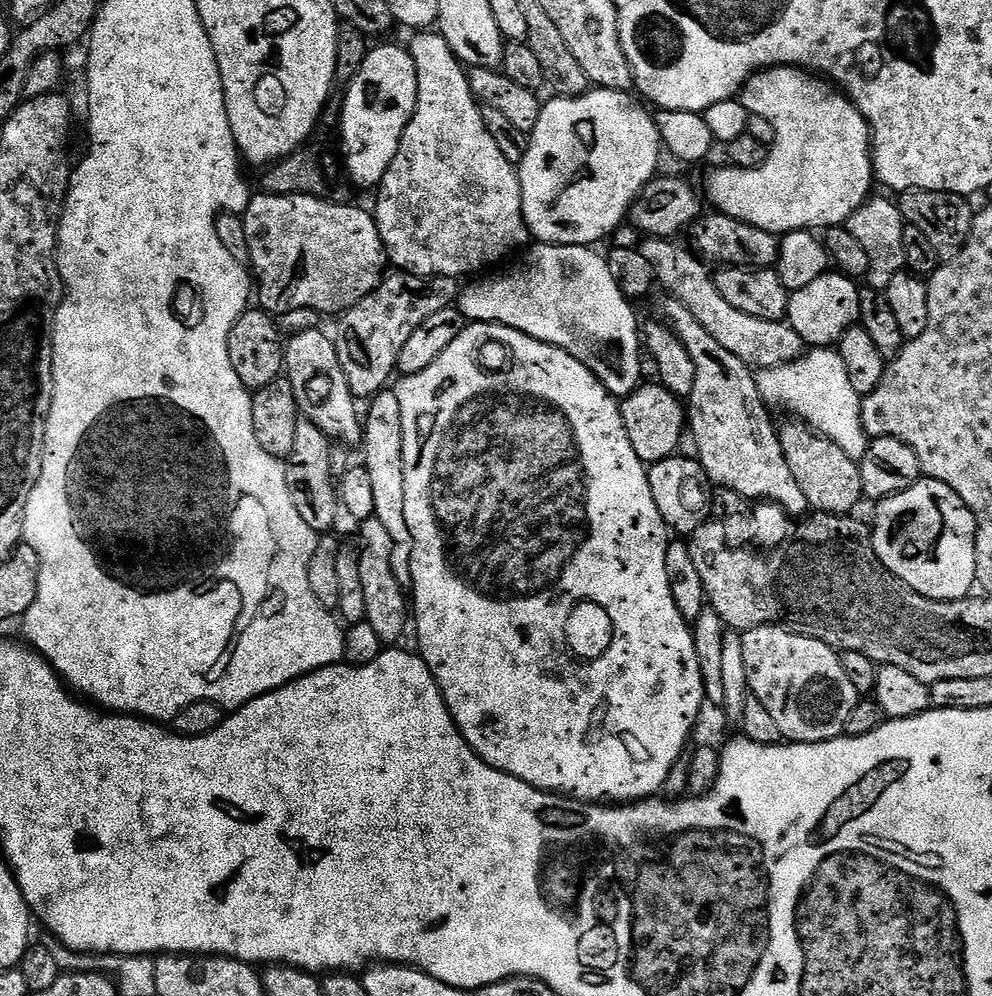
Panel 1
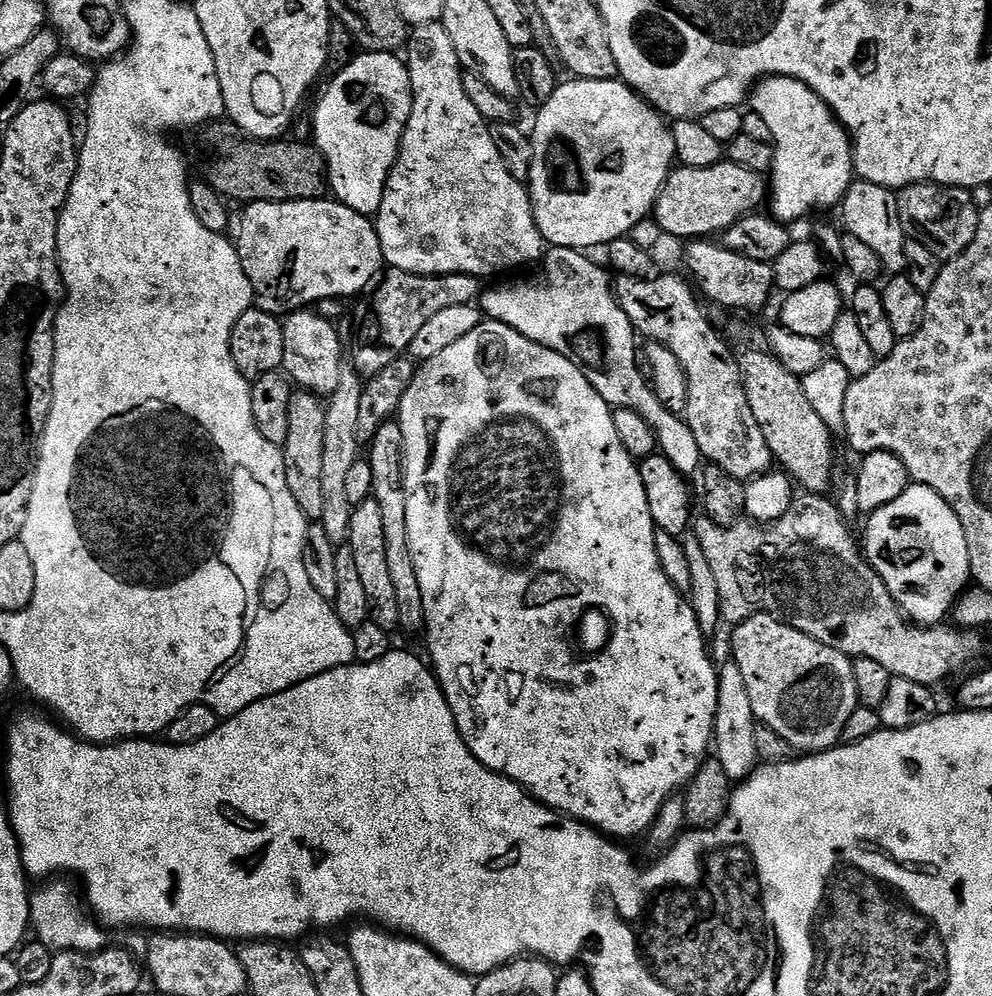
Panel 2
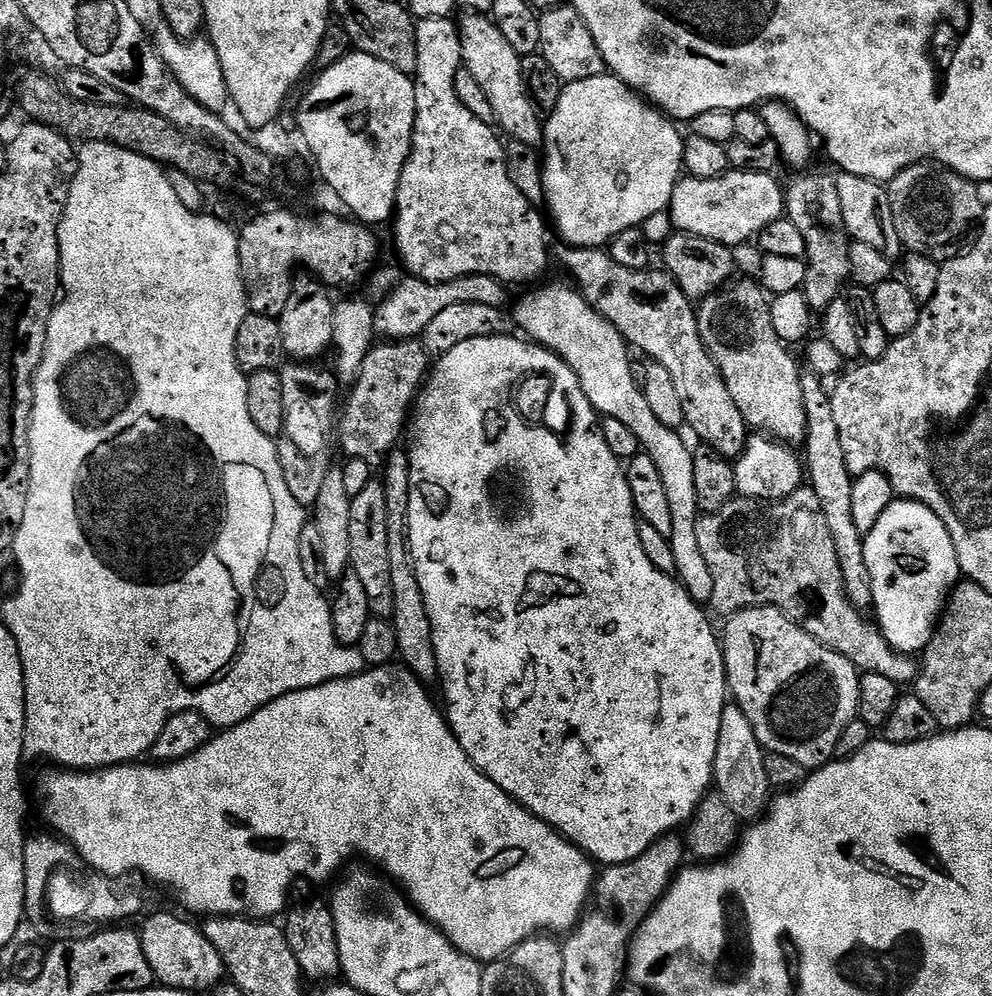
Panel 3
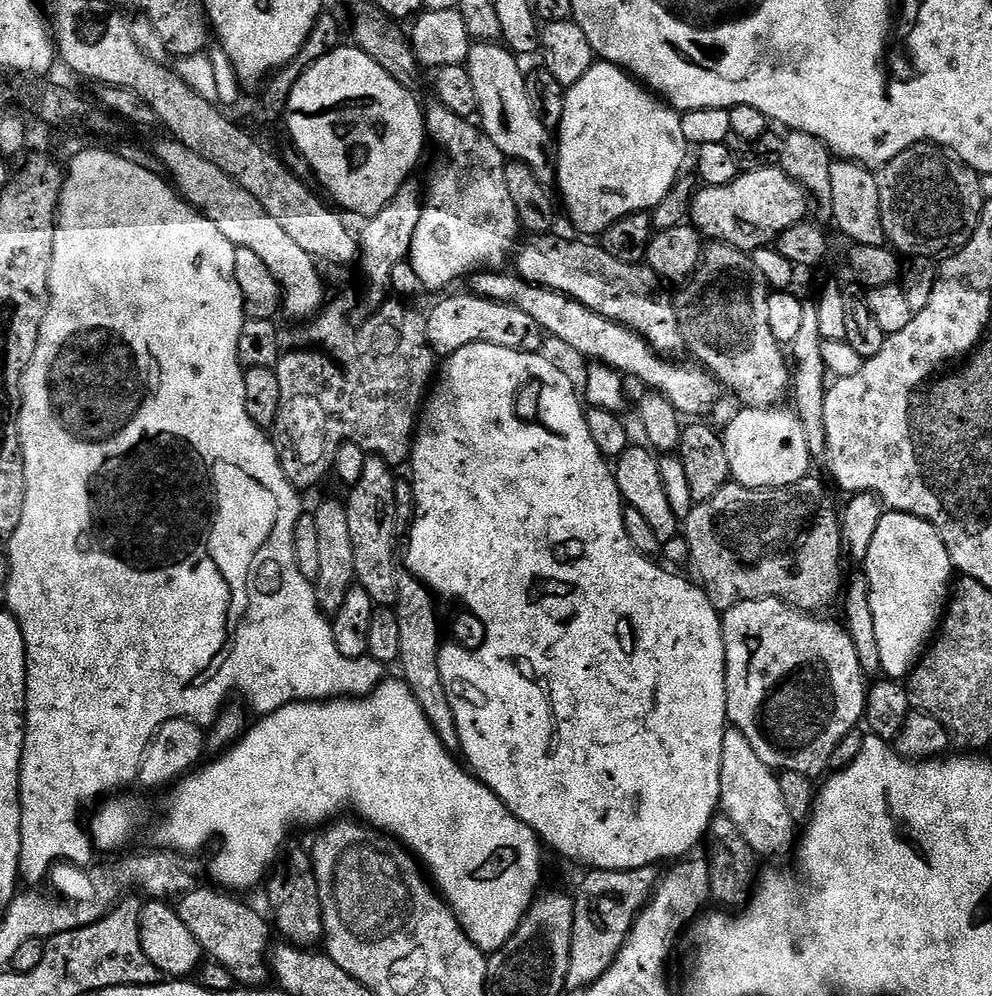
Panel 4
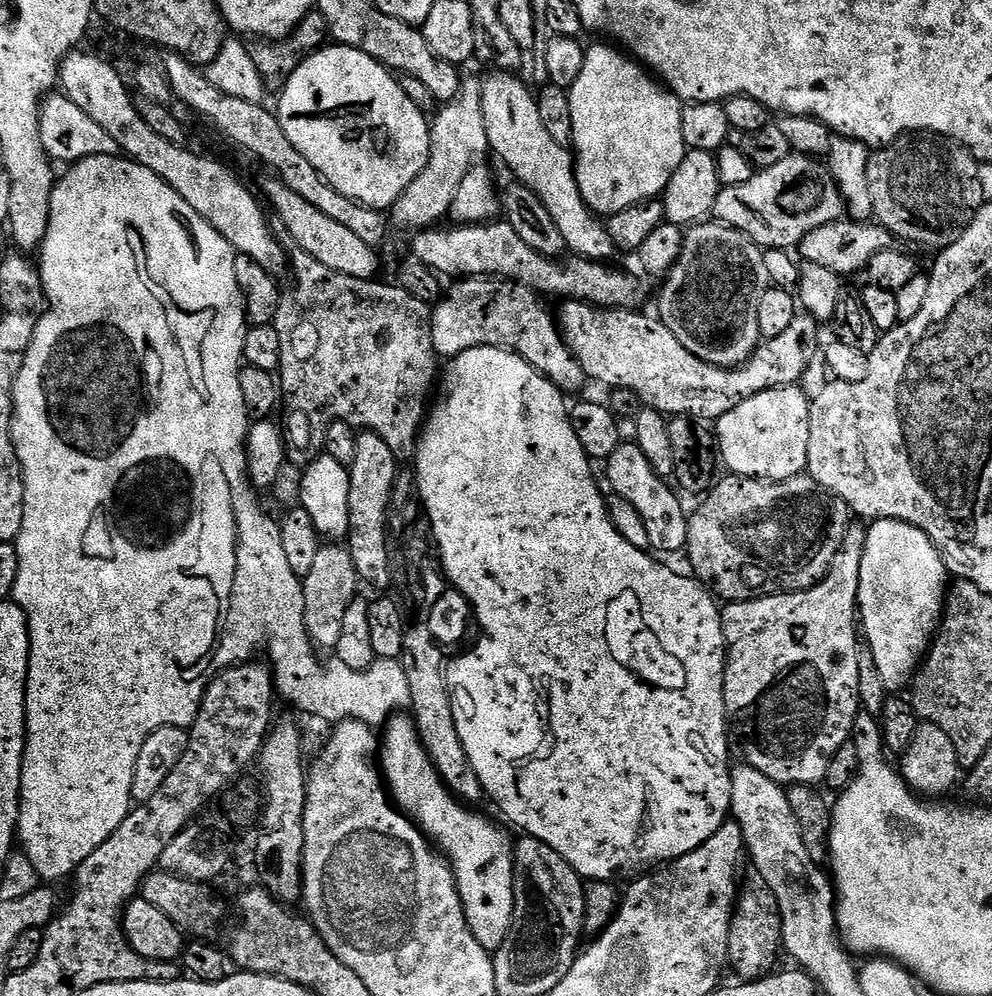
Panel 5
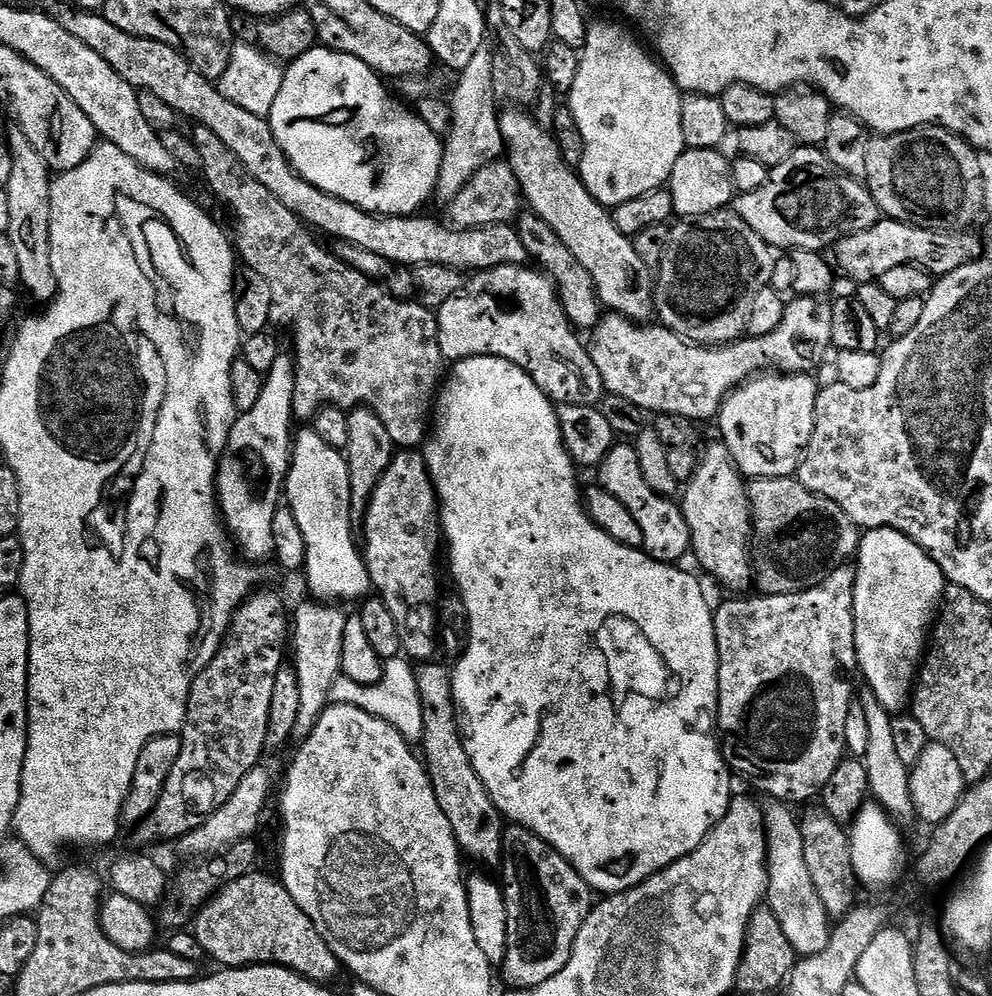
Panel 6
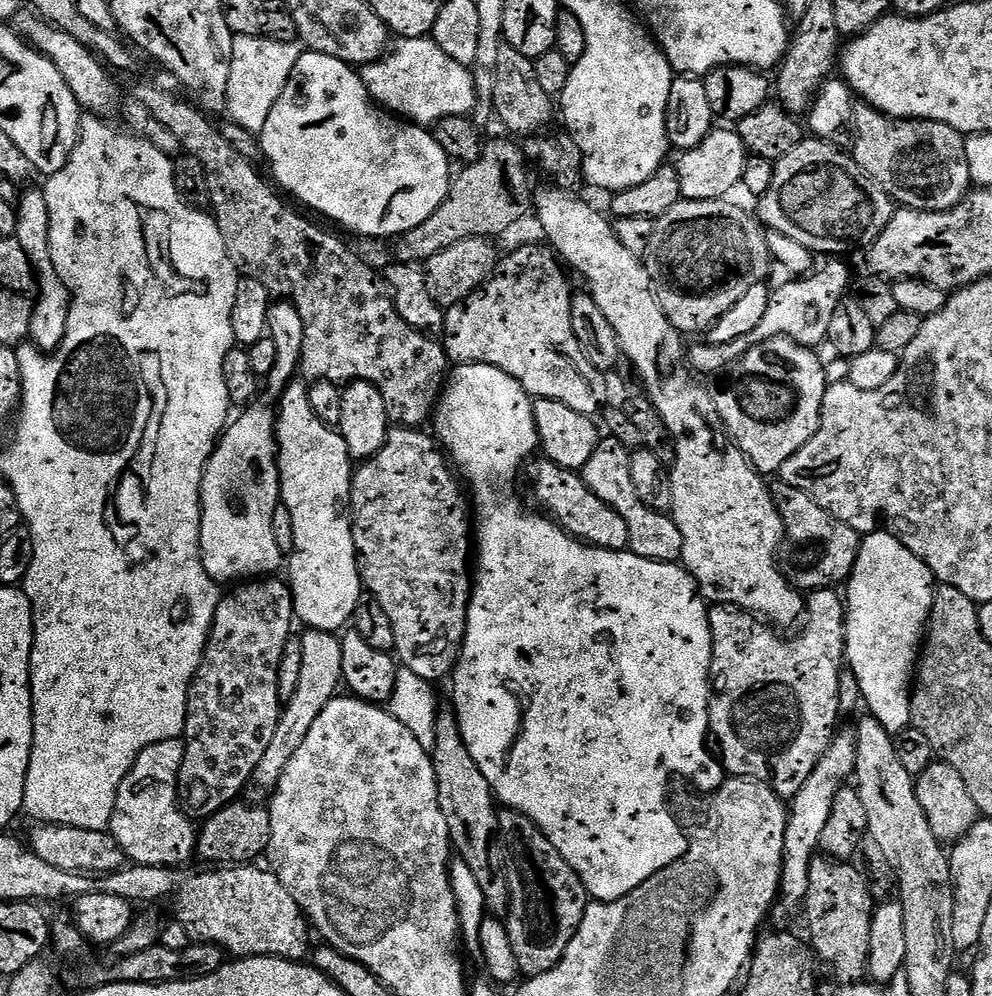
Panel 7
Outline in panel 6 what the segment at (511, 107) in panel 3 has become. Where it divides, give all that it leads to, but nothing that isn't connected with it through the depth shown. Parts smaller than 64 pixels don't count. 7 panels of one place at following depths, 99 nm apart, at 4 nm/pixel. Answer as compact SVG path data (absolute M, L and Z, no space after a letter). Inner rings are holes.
M504 111L498 116L504 152L520 183L527 207L540 216L542 222L562 238L566 250L582 262L590 278L594 278L601 305L609 313L625 316L627 320L647 321L647 316L651 317L654 312L653 269L638 258L635 243L614 226L611 211L588 193L577 169L563 161L555 138L542 131L527 111Z

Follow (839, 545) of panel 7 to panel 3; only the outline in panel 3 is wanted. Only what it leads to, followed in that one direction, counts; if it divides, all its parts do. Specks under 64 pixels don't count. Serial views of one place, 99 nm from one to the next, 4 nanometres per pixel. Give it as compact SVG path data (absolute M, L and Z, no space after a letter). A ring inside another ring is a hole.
M801 486L794 494L790 494L785 500L772 502L765 506L759 500L749 500L747 498L737 498L731 500L722 510L701 515L696 523L698 530L698 546L702 549L702 555L706 557L706 562L710 566L710 574L714 574L714 594L712 595L711 607L717 608L724 615L724 618L731 618L737 612L747 608L777 608L779 612L784 612L791 620L797 621L800 627L806 629L813 638L822 642L827 648L833 648L838 654L842 654L861 673L873 672L883 674L890 678L890 682L901 686L911 685L918 675L918 664L912 660L911 655L898 652L892 648L890 642L880 631L879 627L871 619L867 620L865 613L852 605L850 598L846 594L846 586L842 578L842 566L838 558L838 550L834 548L834 538L830 538L830 526L826 526L826 514L822 514L822 502L818 502L818 494L810 486Z

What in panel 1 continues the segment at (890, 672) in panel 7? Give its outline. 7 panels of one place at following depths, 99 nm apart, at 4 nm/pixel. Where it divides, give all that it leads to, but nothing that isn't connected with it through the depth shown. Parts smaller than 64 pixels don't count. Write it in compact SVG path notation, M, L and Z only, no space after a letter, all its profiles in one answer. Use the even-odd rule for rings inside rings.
M921 478L914 486L879 501L875 508L872 545L876 559L890 570L890 574L931 600L963 600L973 591L971 588L976 584L976 516L946 482Z

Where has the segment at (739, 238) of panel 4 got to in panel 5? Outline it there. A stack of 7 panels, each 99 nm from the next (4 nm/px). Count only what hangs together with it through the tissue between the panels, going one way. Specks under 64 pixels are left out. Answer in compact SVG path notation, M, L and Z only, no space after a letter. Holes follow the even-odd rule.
M793 154L782 158L778 166L759 169L748 182L721 187L711 215L747 236L761 250L792 250L806 234L818 230L818 226L834 223L845 212L844 199L827 167L819 159Z

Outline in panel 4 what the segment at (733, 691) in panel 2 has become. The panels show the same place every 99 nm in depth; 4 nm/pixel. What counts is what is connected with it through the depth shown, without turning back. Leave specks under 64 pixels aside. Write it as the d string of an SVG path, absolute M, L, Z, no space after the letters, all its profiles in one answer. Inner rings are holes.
M729 727L725 731L724 741L722 742L722 794L720 795L720 806L723 815L728 816L730 822L734 822L734 826L738 826L738 834L742 834L742 838L752 847L753 853L757 857L784 856L791 848L793 851L798 840L798 828L796 832L798 824L794 819L793 809L788 808L786 798L782 798L780 777L773 769L766 766L766 762L762 762L762 758L758 758L758 754L754 754L754 746L750 746L748 739L734 727Z

